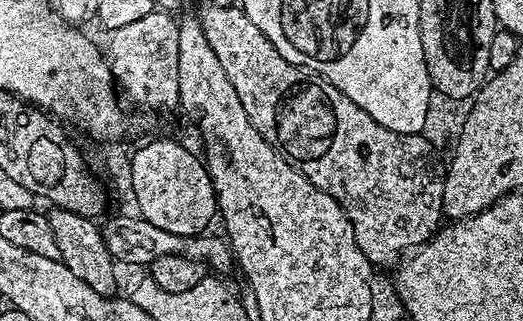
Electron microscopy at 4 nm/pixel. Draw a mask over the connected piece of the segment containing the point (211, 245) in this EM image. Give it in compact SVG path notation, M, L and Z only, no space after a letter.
M132 215L117 216L114 220L109 220L103 224L105 245L118 265L142 264L142 266L148 266L155 263L159 258L182 256L204 264L206 269L213 274L234 271L233 250L224 235L180 236L179 234L170 234L167 230L159 230L159 226L151 226L151 222L147 222L141 215Z

